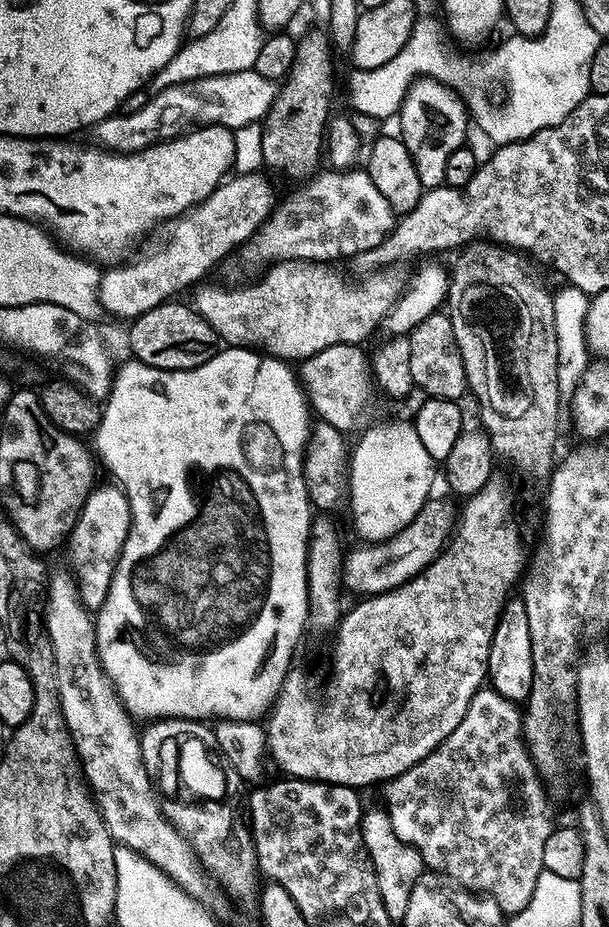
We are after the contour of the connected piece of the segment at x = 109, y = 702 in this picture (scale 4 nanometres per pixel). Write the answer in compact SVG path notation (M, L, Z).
M67 571L51 573L46 593L44 623L48 625L48 637L54 646L54 662L58 674L58 692L62 702L64 721L68 727L68 733L72 736L72 744L76 748L84 778L88 781L88 787L96 798L96 804L100 808L100 813L113 841L117 845L140 852L152 864L158 865L176 884L185 888L191 896L195 896L201 902L207 901L209 881L200 867L196 852L188 845L186 838L182 838L180 831L165 818L156 800L157 791L153 777L148 774L143 764L138 728L136 730L132 725L135 724L133 719L125 711L124 704L119 700L112 683L108 681L103 666L100 665L100 659L96 653L96 626L93 613L82 606L80 596L76 593L75 581Z

